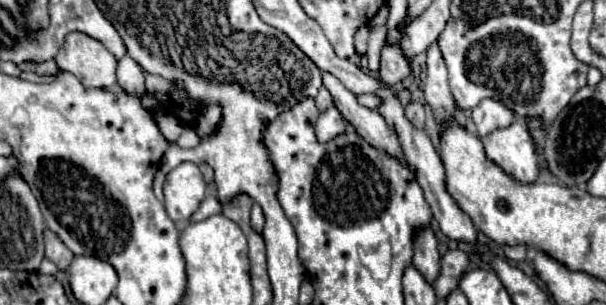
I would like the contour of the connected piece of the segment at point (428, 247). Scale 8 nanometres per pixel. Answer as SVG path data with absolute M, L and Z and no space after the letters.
M424 228L414 238L414 258L412 266L418 266L420 274L426 274L426 282L434 284L440 270L440 254L438 244L430 228Z

